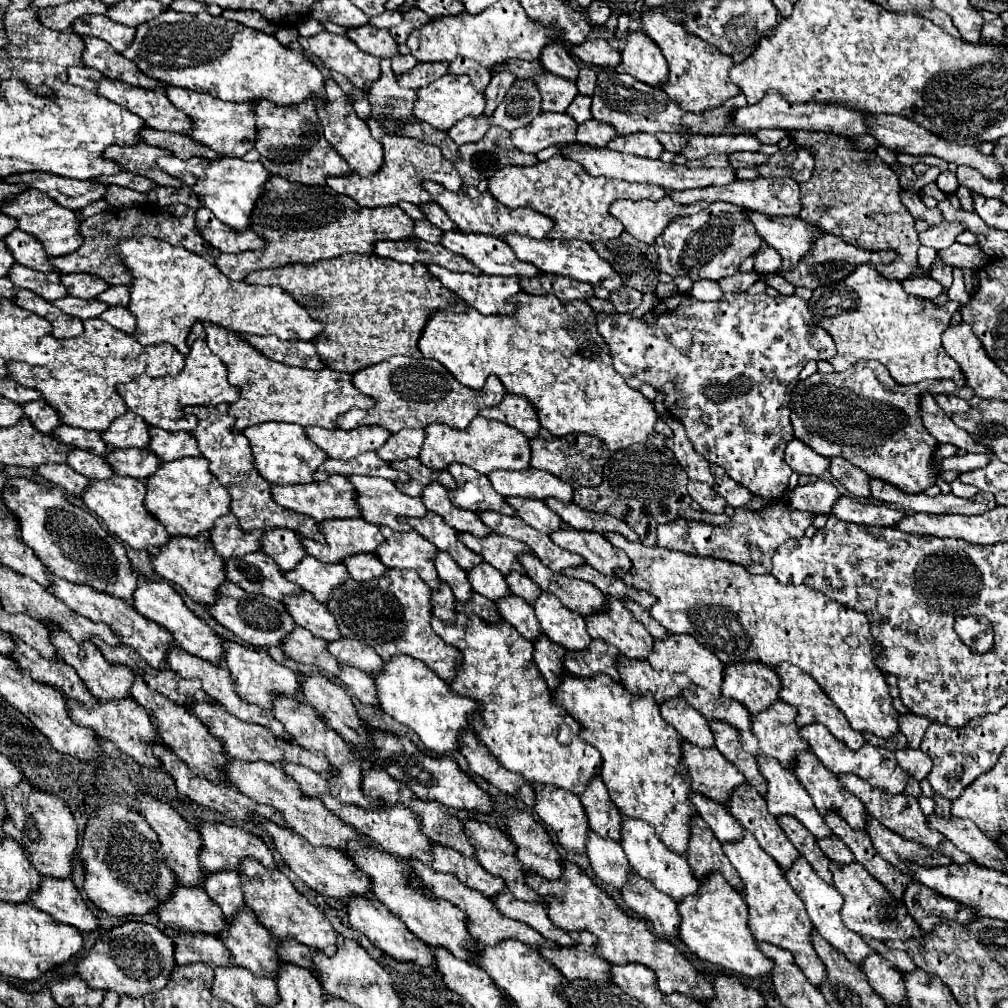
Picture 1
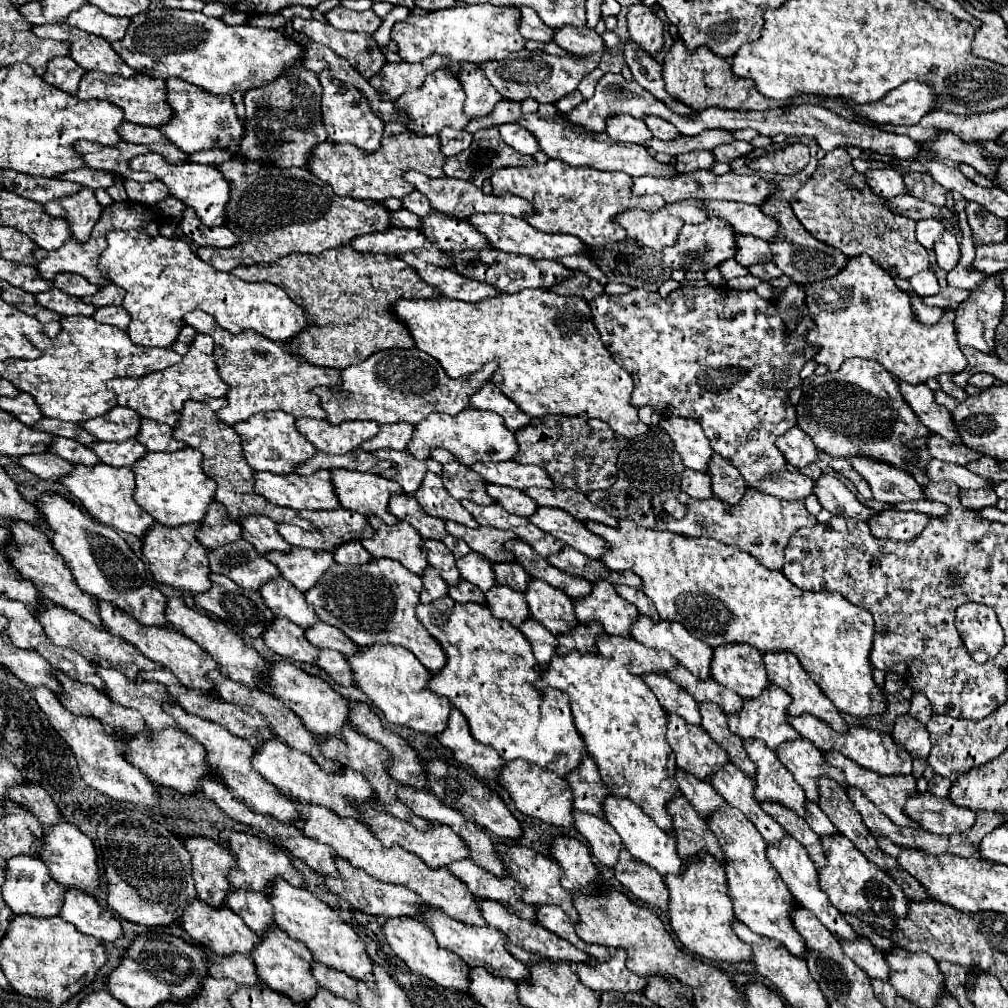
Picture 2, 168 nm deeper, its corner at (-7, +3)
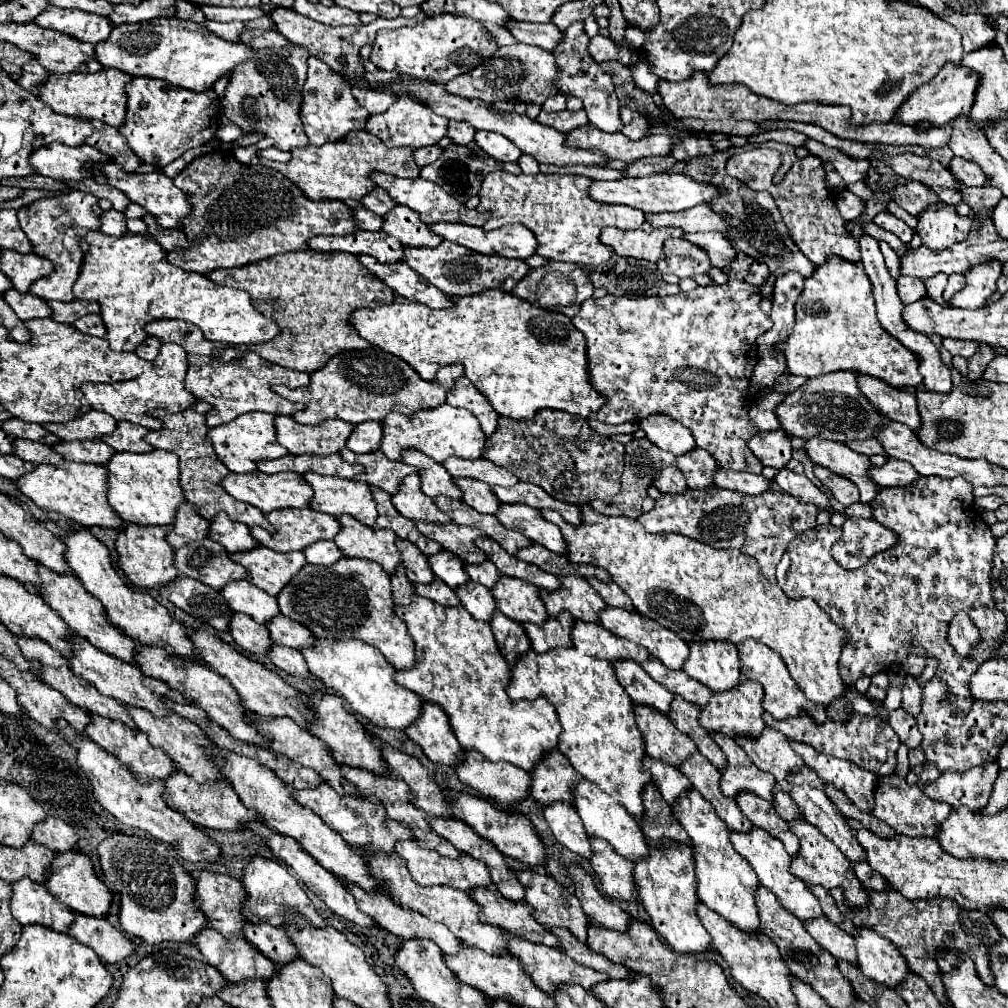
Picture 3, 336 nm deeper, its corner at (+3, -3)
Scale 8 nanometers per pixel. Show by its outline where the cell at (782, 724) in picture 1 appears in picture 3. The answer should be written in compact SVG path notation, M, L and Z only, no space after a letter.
M743 679L743 683L739 683L735 689L725 691L725 693L715 693L711 703L701 707L701 725L709 733L723 733L723 735L729 735L733 739L737 735L757 739L761 735L761 731L767 727L763 721L763 713L765 713L763 697L765 697L765 691L763 691L761 683Z

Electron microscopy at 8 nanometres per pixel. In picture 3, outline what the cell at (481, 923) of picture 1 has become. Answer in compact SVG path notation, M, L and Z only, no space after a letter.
M513 937L509 939L509 953L513 957L517 957L523 965L523 971L525 975L531 977L531 981L545 993L553 993L557 991L557 987L561 983L579 983L581 987L585 989L591 989L593 985L601 983L607 979L605 973L599 973L599 971L593 971L589 967L583 967L579 963L575 963L573 959L569 959L565 953L561 953L559 949L553 949L553 947L547 947L547 945L537 945L537 943L531 943L527 939L521 939L521 937Z

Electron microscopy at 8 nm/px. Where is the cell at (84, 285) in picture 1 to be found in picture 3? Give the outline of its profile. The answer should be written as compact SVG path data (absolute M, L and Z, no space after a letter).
M69 191L65 195L53 195L53 197L43 197L37 199L29 205L23 205L17 211L19 223L23 227L23 231L29 235L31 243L33 243L33 251L37 251L39 255L51 259L55 263L55 271L39 281L35 281L31 285L31 293L41 297L41 299L59 299L59 301L73 301L73 283L77 281L79 269L81 269L81 259L83 259L83 251L79 249L79 239L83 235L87 235L89 229L85 229L83 225L79 225L75 221L75 217L93 217L97 219L101 215L101 207L97 205L97 199L91 193L83 193L83 191Z

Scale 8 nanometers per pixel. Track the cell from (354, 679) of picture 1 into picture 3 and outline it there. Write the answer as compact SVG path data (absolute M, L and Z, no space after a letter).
M275 645L271 651L269 651L269 657L271 657L271 663L279 669L283 669L285 673L289 675L295 675L295 677L313 677L307 663L305 663L305 657L299 649L289 649L289 647L281 647L281 645Z

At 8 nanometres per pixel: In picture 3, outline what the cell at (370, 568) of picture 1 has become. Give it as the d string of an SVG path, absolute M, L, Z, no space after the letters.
M321 541L313 543L305 551L305 559L313 565L333 565L337 559L343 559L341 549L335 545L335 541Z

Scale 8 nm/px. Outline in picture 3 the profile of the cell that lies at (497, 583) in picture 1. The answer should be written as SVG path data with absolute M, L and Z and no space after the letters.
M449 551L429 557L429 565L433 567L435 577L445 581L451 589L457 589L469 581L469 575L465 575L463 559L457 559L457 555L453 555Z

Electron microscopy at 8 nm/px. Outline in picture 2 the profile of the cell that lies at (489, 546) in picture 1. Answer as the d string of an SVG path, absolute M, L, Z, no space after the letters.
M445 521L445 529L449 535L463 539L473 551L481 553L483 557L487 557L491 563L499 563L499 561L507 561L507 553L505 553L505 541L515 539L515 533L511 531L503 531L503 529L495 529L495 527L463 527L455 521Z

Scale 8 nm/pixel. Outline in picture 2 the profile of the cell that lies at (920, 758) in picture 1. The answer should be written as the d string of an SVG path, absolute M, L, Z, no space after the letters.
M909 713L897 717L897 721L893 725L893 737L913 757L927 759L927 753L931 749L929 733L927 733L925 725L921 721L915 721L915 717L909 717Z

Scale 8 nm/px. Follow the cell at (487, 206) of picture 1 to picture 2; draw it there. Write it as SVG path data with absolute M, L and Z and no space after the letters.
M407 171L407 173L403 173L403 179L409 181L419 193L423 193L429 199L429 203L435 211L447 213L455 219L467 219L473 213L509 213L509 215L515 215L515 217L531 215L531 205L527 205L527 201L523 201L521 197L515 197L515 195L501 195L501 197L485 195L479 187L475 187L475 185L463 181L463 179L451 179L451 177L429 179L427 175L423 175L419 171Z

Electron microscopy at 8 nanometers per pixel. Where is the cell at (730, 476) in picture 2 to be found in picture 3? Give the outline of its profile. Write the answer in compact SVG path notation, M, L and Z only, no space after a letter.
M695 447L691 453L677 459L677 467L687 479L689 487L697 487L709 491L709 487L717 487L713 483L713 471L717 471L717 461L701 447Z

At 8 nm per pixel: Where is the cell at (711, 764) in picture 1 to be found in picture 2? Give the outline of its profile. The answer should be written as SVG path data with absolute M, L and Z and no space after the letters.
M667 713L667 743L675 753L677 765L707 781L709 775L727 763L727 755L699 725L689 725L683 717L675 713Z

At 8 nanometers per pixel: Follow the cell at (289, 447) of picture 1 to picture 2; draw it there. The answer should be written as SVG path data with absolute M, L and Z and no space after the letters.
M267 411L267 413L255 413L247 421L239 421L233 425L235 433L241 437L243 455L247 459L247 465L255 471L271 471L271 473L295 473L295 467L303 463L307 457L315 455L315 447L301 437L301 433L295 429L295 419L283 411Z

